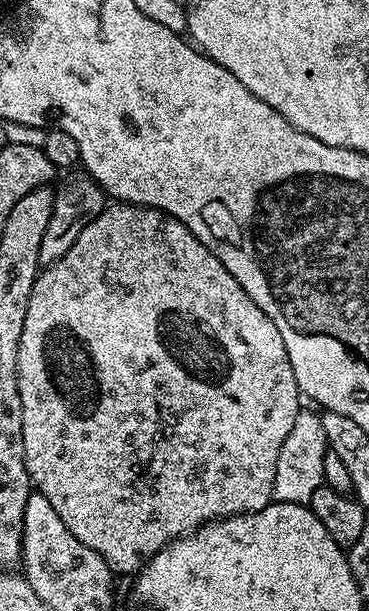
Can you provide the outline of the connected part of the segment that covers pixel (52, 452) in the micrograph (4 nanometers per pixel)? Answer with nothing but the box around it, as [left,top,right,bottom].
[17,203,303,575]

